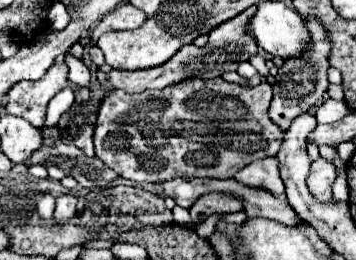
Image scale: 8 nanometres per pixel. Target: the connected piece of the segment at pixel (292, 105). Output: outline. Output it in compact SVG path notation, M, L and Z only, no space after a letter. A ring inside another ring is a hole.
M306 17L304 21L306 21L306 29L310 33L310 47L308 47L306 53L286 59L284 65L280 67L280 71L276 75L276 83L274 83L272 105L270 105L270 111L268 111L270 119L284 131L290 127L294 117L300 117L302 113L308 113L314 105L318 105L318 101L328 91L330 39L326 35L326 29L322 29L322 21L318 21L316 17Z

